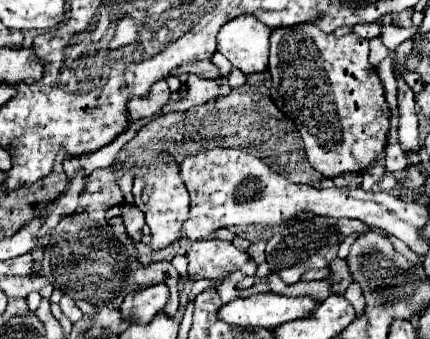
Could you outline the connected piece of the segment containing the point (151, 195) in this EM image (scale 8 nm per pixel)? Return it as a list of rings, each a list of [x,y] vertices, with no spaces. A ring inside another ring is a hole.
[[[161,155],[161,159],[155,165],[139,169],[139,175],[133,181],[133,195],[135,205],[143,211],[153,235],[151,251],[161,251],[171,243],[183,239],[181,225],[185,223],[185,217],[189,213],[189,193],[179,177],[179,167],[171,161],[171,157]]]

